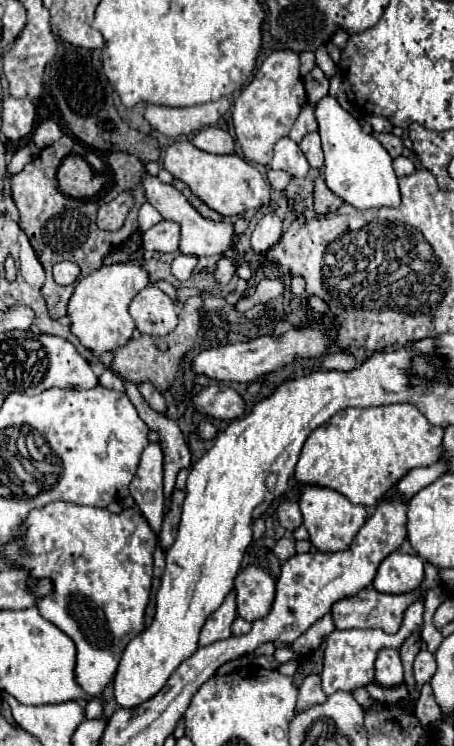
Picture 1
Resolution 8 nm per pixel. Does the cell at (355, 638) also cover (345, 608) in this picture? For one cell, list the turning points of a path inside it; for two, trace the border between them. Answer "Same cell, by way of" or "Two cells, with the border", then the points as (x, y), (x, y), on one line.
Two cells, with the border (335, 630), (345, 631), (374, 628), (381, 629), (384, 633), (395, 635), (402, 626), (406, 609), (412, 603), (418, 602), (418, 599), (424, 598)

